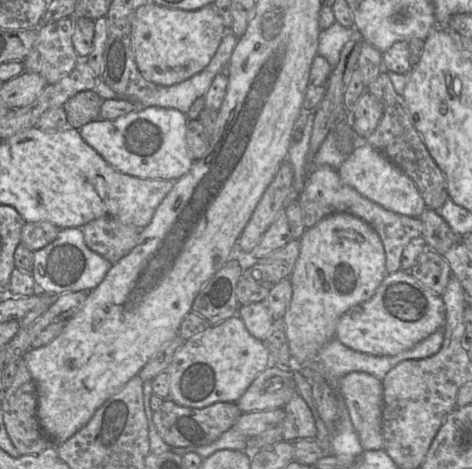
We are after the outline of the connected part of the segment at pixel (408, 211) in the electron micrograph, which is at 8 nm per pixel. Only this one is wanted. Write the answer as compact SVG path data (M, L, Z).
M360 141L337 168L342 182L355 189L365 198L397 214L419 217L427 208L414 182L395 164Z

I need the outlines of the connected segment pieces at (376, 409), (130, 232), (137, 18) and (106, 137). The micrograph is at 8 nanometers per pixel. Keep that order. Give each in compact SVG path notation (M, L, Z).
M351 372L337 381L337 393L345 401L363 449L383 449L382 381L364 372Z
M103 216L85 224L81 230L87 247L115 264L137 245L142 229Z
M155 4L139 7L132 20L131 46L141 75L157 86L172 86L203 71L226 33L213 5L185 11Z
M151 106L114 120L97 119L79 129L81 138L113 168L141 179L177 181L192 168L194 161L186 143L188 119L172 108Z

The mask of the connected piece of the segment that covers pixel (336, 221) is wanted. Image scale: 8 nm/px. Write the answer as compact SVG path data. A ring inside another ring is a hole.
M333 213L305 230L300 237L300 254L290 276L292 299L283 317L293 364L318 359L322 347L336 338L340 317L351 307L369 300L387 275L385 251L377 232L364 220L350 213Z

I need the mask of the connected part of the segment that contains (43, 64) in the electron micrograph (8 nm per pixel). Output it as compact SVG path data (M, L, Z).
M72 18L40 25L33 47L22 61L24 72L39 74L47 85L68 75L78 62L78 55L72 43L73 32Z

